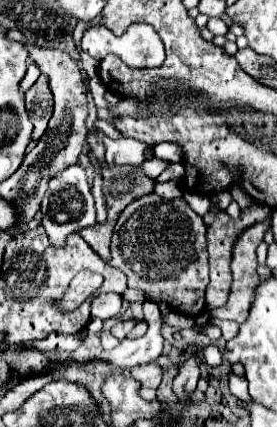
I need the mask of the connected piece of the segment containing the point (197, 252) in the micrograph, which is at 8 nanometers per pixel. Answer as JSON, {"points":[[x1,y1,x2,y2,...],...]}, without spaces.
{"points":[[147,194,131,202,119,216,111,240,111,266,123,268,127,286,143,290,151,302,165,302,171,310,197,318,205,308,205,288,209,286,207,226,183,198,165,200]]}

